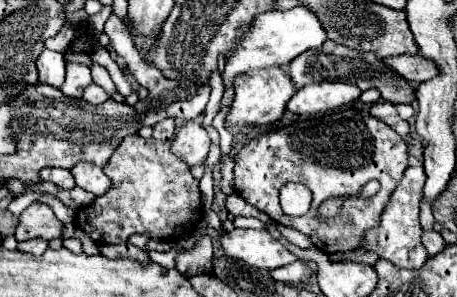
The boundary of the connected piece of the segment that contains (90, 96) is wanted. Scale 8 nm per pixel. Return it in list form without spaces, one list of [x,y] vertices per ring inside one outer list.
[[[90,84],[86,90],[84,90],[84,100],[90,102],[90,104],[102,104],[106,102],[110,96],[104,92],[104,88],[100,88],[98,84]]]

